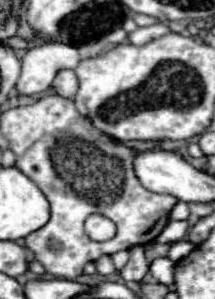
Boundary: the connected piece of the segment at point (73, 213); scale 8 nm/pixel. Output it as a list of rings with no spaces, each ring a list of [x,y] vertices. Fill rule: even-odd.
[[[74,106],[64,124],[78,124],[78,130],[62,130],[34,142],[32,148],[16,160],[16,168],[38,184],[50,202],[50,220],[40,230],[26,236],[26,246],[48,274],[74,280],[82,274],[86,262],[154,242],[168,224],[168,214],[178,200],[168,194],[154,194],[140,188],[140,182],[132,176],[132,150],[94,128],[86,116],[74,112]],[[94,212],[104,214],[116,224],[116,236],[112,240],[94,242],[86,236],[84,220]]]

